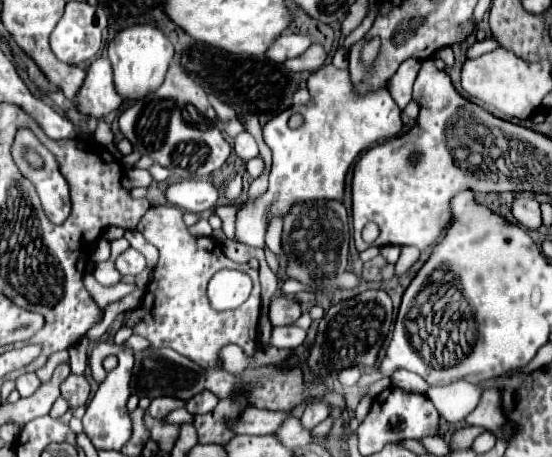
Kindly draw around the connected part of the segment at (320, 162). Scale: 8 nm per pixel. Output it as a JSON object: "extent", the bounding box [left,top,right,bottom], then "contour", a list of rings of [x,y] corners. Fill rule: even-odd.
{"extent":[235,65,401,247],"contour":[[[323,65],[321,69],[313,71],[307,79],[307,89],[311,93],[311,101],[307,105],[293,105],[273,117],[265,127],[263,127],[263,139],[267,147],[273,153],[271,161],[271,173],[269,173],[269,189],[265,191],[263,197],[259,199],[245,199],[243,205],[239,205],[237,213],[237,227],[235,227],[235,239],[245,245],[255,245],[261,247],[265,245],[265,229],[267,223],[273,215],[283,217],[289,207],[297,201],[305,199],[341,199],[343,197],[343,177],[349,169],[349,165],[355,161],[355,157],[363,151],[369,149],[371,145],[377,145],[385,139],[395,137],[401,131],[401,109],[395,105],[387,89],[377,89],[377,91],[367,91],[367,93],[357,93],[347,69],[337,69],[333,65]],[[299,113],[303,117],[303,123],[297,129],[289,127],[289,117]]]}

